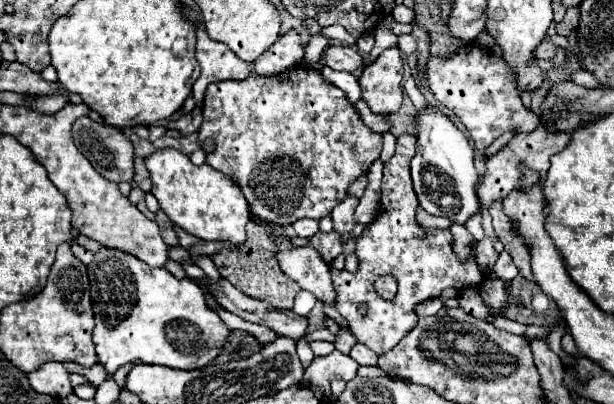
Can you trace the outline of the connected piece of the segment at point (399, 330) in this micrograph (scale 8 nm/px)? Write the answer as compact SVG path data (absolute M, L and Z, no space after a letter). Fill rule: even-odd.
M403 134L397 138L395 156L383 168L383 194L377 218L371 222L367 232L357 240L355 252L359 258L357 272L333 272L333 286L337 292L337 310L349 320L349 330L357 336L361 344L371 348L377 354L391 350L409 330L417 326L415 306L429 298L439 298L441 292L449 286L465 288L479 286L483 282L483 272L475 260L461 264L451 250L451 232L425 232L415 222L415 210L419 206L417 196L413 194L409 164L417 146L415 134ZM391 275L399 282L397 296L387 302L377 296L373 282L379 276ZM359 304L367 304L365 316L359 310Z

